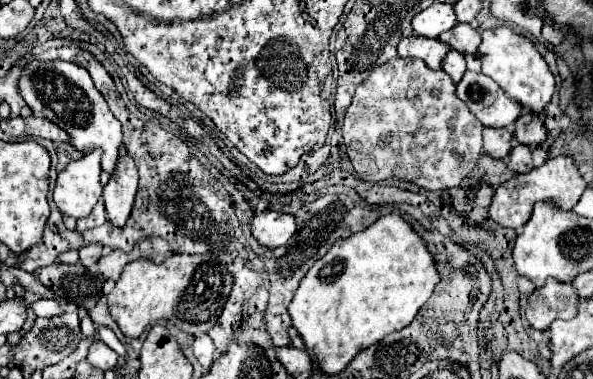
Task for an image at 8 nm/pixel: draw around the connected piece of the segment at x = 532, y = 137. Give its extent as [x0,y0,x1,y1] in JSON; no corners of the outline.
[515,113,547,145]

